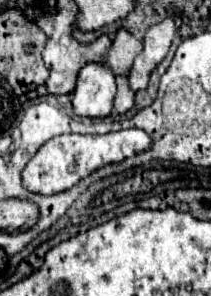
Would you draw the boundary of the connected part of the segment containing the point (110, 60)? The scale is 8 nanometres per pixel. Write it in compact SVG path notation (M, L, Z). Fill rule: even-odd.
M118 29L112 47L108 49L106 65L112 69L114 75L126 75L140 51L142 51L142 43L126 29Z

